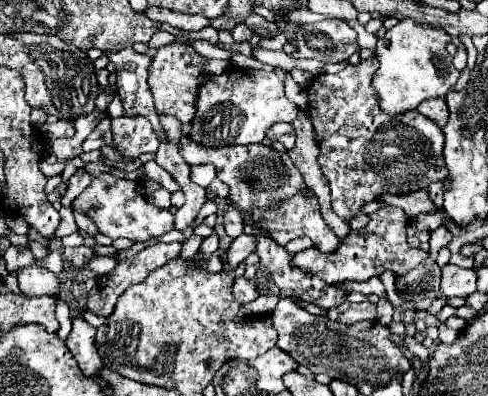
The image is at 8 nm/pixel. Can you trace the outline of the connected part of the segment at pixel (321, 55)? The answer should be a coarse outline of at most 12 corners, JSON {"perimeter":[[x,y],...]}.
{"perimeter":[[339,19],[301,25],[301,57],[347,61],[361,51],[355,29]]}

